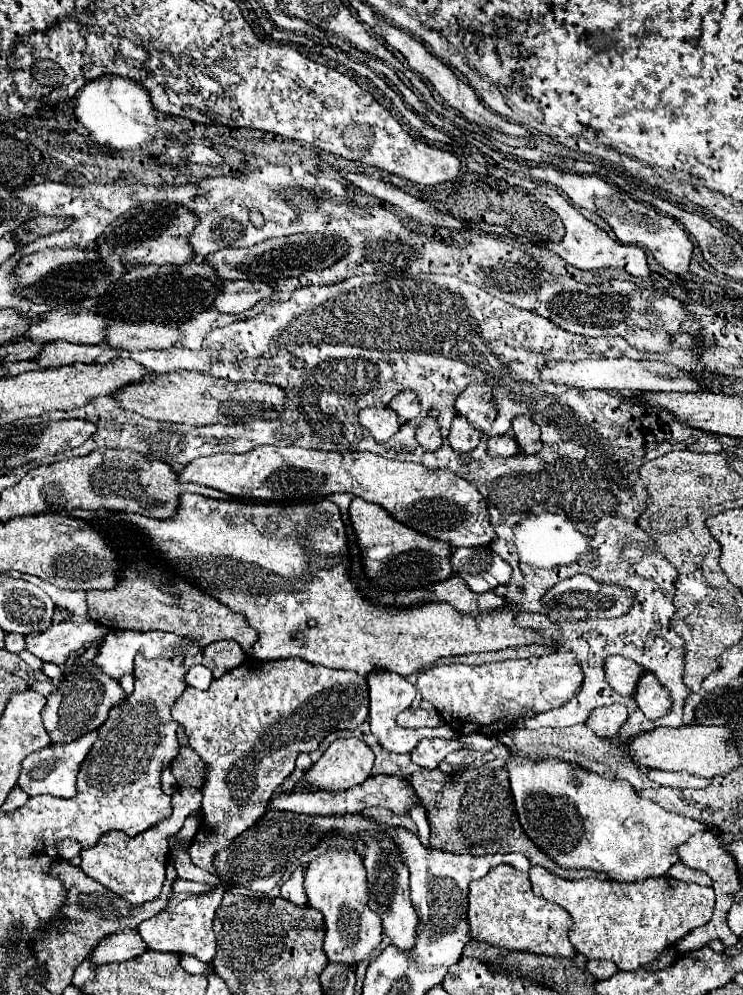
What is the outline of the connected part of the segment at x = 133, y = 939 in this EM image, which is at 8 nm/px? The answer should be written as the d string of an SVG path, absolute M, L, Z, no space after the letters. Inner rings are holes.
M123 931L111 937L105 937L89 959L97 965L113 963L113 961L129 961L143 955L145 949L147 945L143 945L143 939L139 937L137 931Z

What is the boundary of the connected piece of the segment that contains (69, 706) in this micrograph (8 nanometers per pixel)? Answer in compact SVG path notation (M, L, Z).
M73 661L71 669L63 667L63 675L65 679L59 683L57 691L47 697L47 705L41 713L45 729L51 735L53 743L69 743L95 731L105 723L109 709L125 699L125 691L119 685L119 681L103 673L97 665L93 665L93 661L85 663L83 667L79 667L77 661Z

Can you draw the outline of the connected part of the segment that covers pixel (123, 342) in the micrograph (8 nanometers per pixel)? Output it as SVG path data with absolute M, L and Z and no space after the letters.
M113 320L107 329L107 345L117 351L145 351L145 349L169 349L177 345L183 335L180 323L127 323Z

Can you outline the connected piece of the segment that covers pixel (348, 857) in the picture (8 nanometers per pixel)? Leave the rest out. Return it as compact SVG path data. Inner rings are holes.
M329 847L327 853L315 857L305 869L305 891L309 905L325 915L325 953L333 963L355 965L367 959L381 943L381 921L369 909L369 889L365 879L363 857L355 849Z

